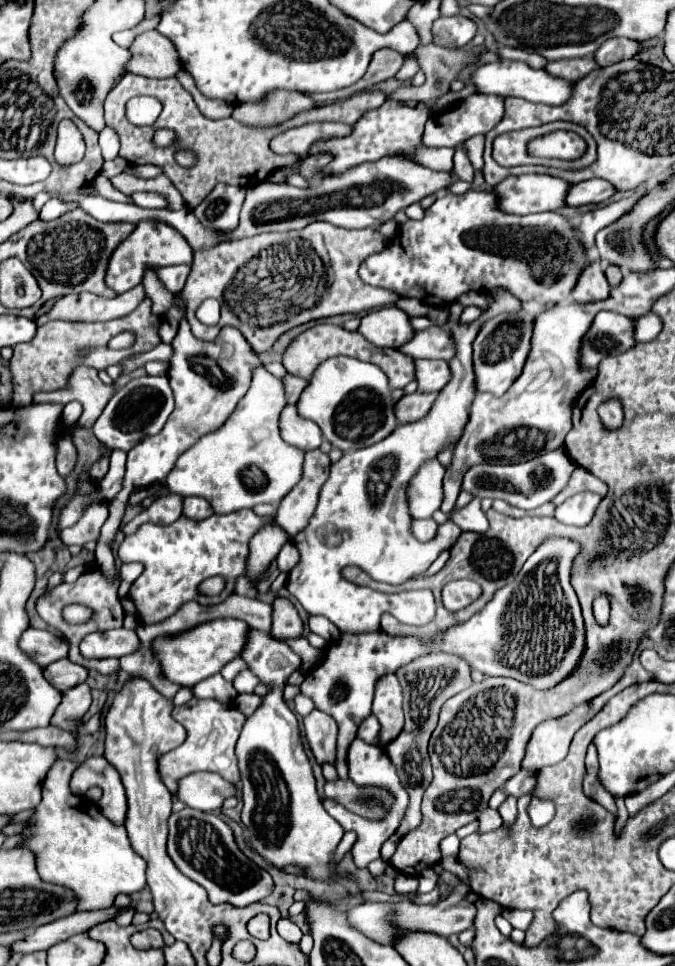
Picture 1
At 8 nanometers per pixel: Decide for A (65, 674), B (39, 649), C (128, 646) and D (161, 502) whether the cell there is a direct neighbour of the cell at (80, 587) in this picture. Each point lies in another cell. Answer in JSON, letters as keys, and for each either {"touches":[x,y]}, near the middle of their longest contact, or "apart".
{"A":{"touches":[78,663]},"B":{"touches":[61,636]},"C":{"touches":[92,657]},"D":"apart"}

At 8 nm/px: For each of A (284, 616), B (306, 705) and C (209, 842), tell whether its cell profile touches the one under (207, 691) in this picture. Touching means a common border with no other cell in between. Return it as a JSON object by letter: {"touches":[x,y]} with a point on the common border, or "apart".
{"A":"apart","B":"apart","C":"apart"}

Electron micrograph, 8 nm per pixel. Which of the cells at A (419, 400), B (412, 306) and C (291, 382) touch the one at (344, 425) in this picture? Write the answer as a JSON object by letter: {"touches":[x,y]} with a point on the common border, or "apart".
{"A":{"touches":[394,413]},"B":"apart","C":{"touches":[301,393]}}

